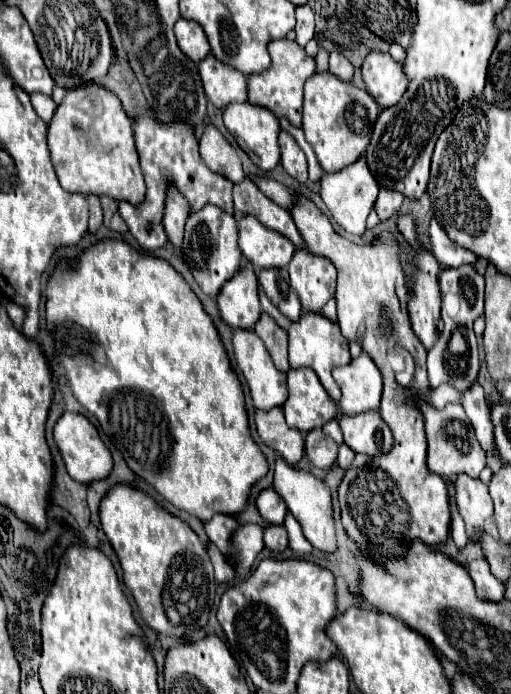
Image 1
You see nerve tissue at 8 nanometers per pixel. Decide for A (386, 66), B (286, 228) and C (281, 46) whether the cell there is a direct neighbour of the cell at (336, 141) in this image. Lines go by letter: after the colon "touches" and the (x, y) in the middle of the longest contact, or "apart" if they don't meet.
A: touches (373, 97)
B: apart
C: touches (302, 99)

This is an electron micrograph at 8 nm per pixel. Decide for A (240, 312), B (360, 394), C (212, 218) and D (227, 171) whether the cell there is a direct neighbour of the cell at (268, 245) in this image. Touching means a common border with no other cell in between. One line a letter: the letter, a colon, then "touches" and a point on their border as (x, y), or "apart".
A: touches (251, 265)
B: apart
C: touches (238, 239)
D: apart

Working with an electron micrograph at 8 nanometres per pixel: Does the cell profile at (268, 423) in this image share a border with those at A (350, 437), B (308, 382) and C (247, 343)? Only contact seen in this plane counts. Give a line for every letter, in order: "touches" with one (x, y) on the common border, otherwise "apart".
A: apart
B: touches (288, 425)
C: touches (269, 408)

